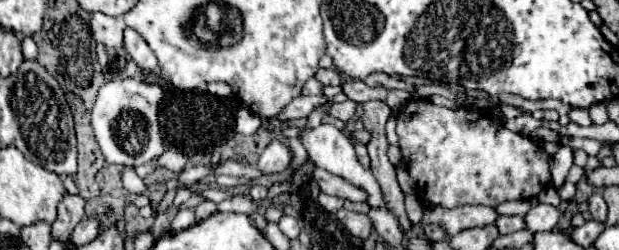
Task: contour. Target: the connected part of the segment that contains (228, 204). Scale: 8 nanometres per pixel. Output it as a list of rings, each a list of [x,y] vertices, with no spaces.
[[[233,196],[233,198],[217,204],[217,210],[219,212],[243,212],[243,214],[253,216],[259,210],[259,204],[247,196]]]

